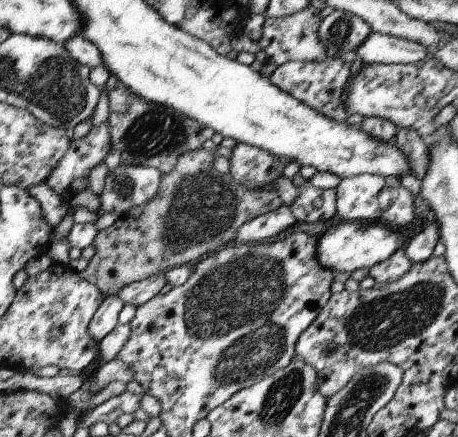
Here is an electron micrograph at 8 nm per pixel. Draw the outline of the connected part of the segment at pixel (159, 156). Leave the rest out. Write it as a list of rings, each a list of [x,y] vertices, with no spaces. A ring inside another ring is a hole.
[[[115,76],[105,82],[107,98],[109,98],[109,138],[111,148],[121,152],[121,164],[137,164],[157,168],[161,174],[167,174],[177,164],[177,158],[189,150],[201,148],[205,140],[209,140],[215,132],[207,126],[201,126],[193,118],[185,118],[177,114],[177,110],[169,106],[159,106],[143,100],[141,96],[129,92]]]

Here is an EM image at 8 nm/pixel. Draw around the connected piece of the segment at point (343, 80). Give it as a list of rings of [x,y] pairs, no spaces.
[[[325,58],[323,62],[287,62],[279,68],[269,68],[271,72],[271,84],[277,86],[279,90],[287,92],[291,98],[303,102],[305,106],[313,108],[315,112],[329,116],[331,120],[345,124],[345,120],[349,118],[345,104],[341,102],[341,94],[343,88],[347,84],[349,78],[349,64],[339,60],[339,58]]]

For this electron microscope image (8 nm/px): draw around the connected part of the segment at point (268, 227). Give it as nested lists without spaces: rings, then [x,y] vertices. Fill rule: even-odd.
[[[279,206],[277,210],[257,216],[251,222],[245,222],[239,230],[233,242],[259,242],[265,238],[273,238],[283,230],[289,230],[293,224],[297,224],[297,218],[291,214],[289,206]]]

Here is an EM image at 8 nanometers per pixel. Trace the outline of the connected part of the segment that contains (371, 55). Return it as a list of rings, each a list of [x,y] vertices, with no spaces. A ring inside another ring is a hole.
[[[371,32],[355,50],[363,64],[415,64],[429,58],[429,52],[415,42]]]

